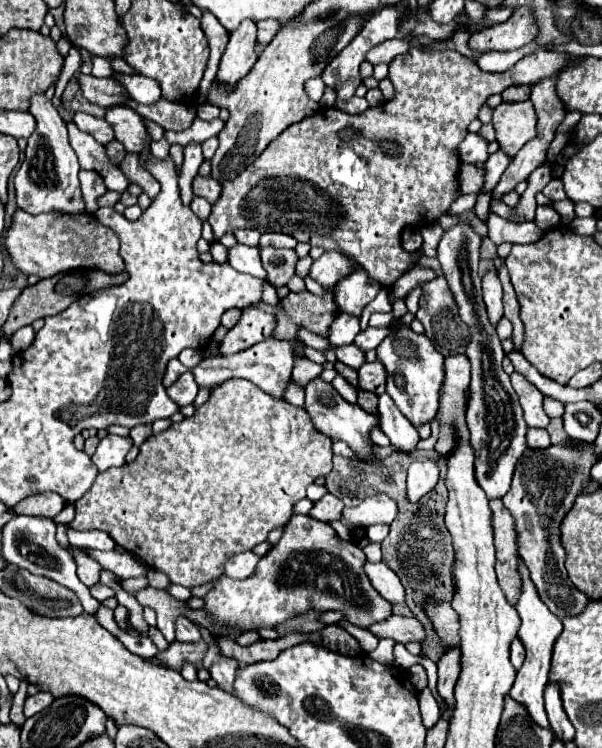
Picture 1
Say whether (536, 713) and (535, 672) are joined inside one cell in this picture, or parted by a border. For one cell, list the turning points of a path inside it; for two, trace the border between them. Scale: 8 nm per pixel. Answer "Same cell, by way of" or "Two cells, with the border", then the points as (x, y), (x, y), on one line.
Same cell, by way of (533, 693)

